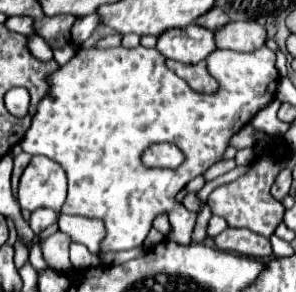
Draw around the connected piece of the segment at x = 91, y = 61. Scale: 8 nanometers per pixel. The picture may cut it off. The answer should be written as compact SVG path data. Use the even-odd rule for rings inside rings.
M267 46L241 54L219 50L219 92L199 94L187 86L173 70L167 68L165 56L155 48L81 48L65 68L59 68L51 78L49 94L39 102L37 114L29 130L21 140L21 150L35 156L43 154L55 160L67 174L69 198L65 202L67 214L79 214L89 218L101 218L107 228L107 236L101 242L101 252L129 250L143 244L147 232L151 230L153 218L157 214L169 214L171 228L181 244L191 244L191 234L195 228L197 214L189 212L185 206L175 202L175 196L189 180L203 174L211 164L219 162L229 138L249 124L251 116L267 106L277 92L279 74L275 74L275 52ZM157 142L175 144L183 154L185 162L175 168L145 168L141 154L145 148Z

